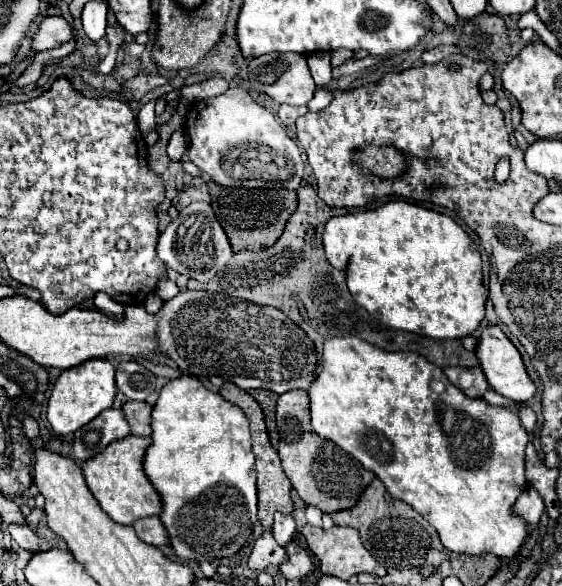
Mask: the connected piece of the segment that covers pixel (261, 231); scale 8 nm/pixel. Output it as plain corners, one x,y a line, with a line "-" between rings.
209,182
209,194
211,194
211,206
213,206
225,234
229,234
233,252
239,252
239,250
259,252
259,250
273,246
277,242
277,238
283,234
283,228
285,228
289,216
297,208
295,190
225,188
215,182

